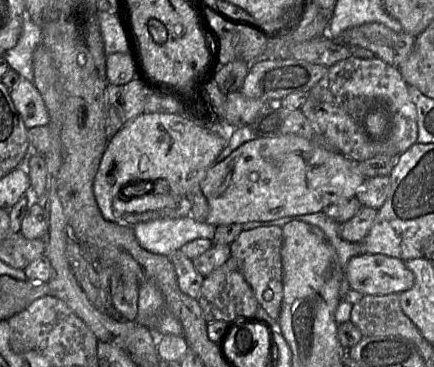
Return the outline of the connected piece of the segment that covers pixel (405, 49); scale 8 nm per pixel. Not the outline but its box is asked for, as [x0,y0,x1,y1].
[333,23,415,68]

